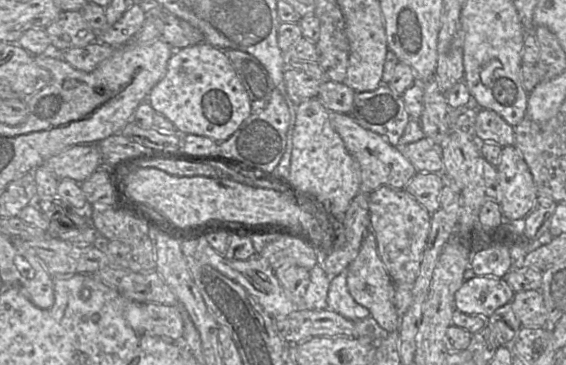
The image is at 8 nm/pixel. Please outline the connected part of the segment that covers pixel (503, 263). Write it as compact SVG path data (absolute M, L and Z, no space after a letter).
M495 243L487 248L475 249L470 269L476 276L503 278L511 269L513 259L507 243Z

